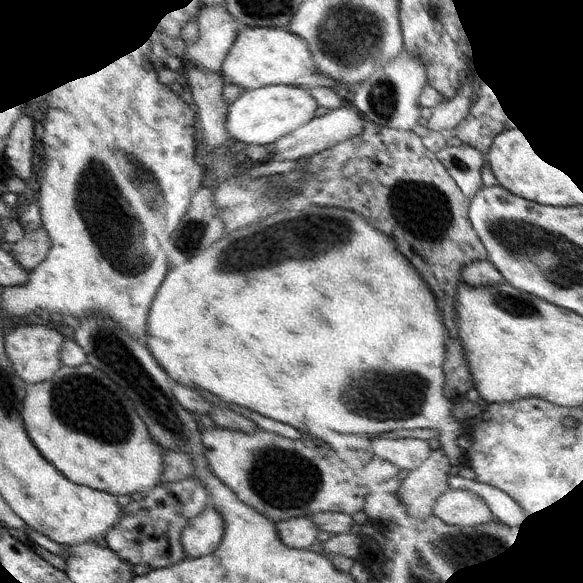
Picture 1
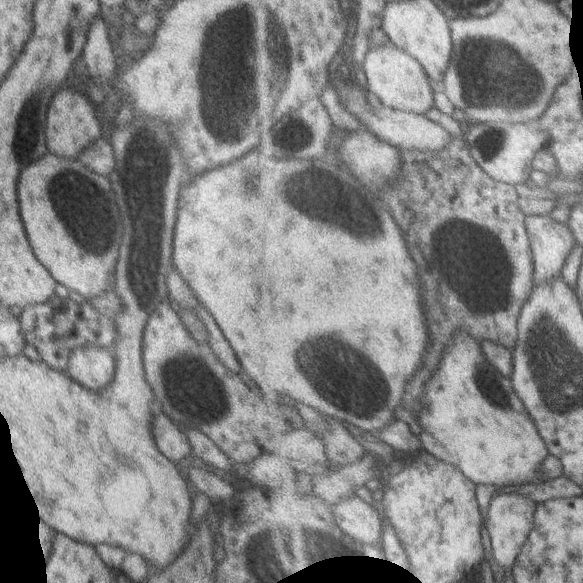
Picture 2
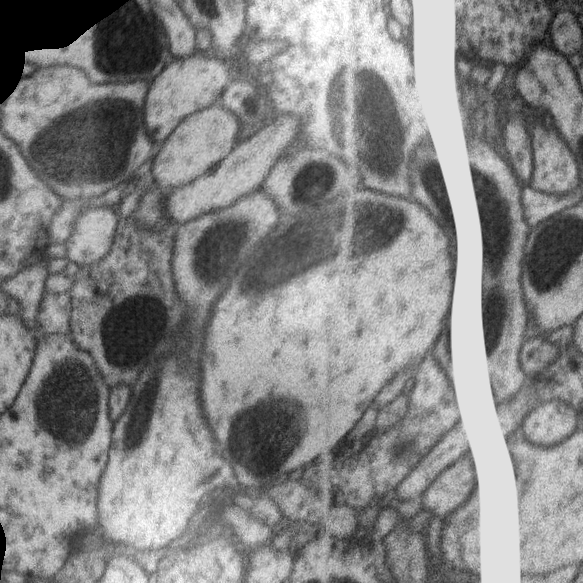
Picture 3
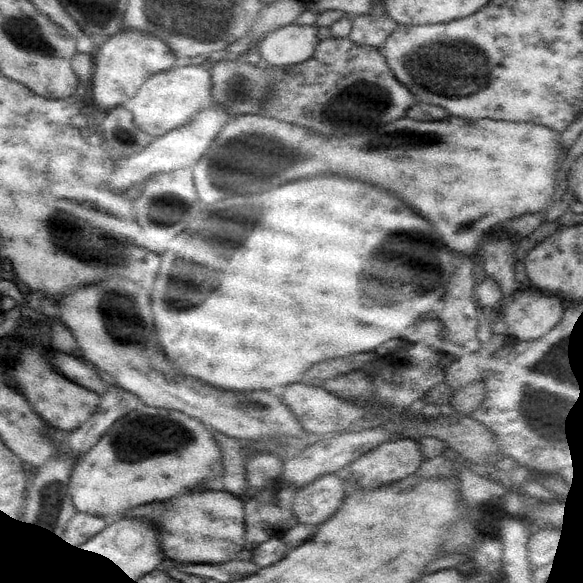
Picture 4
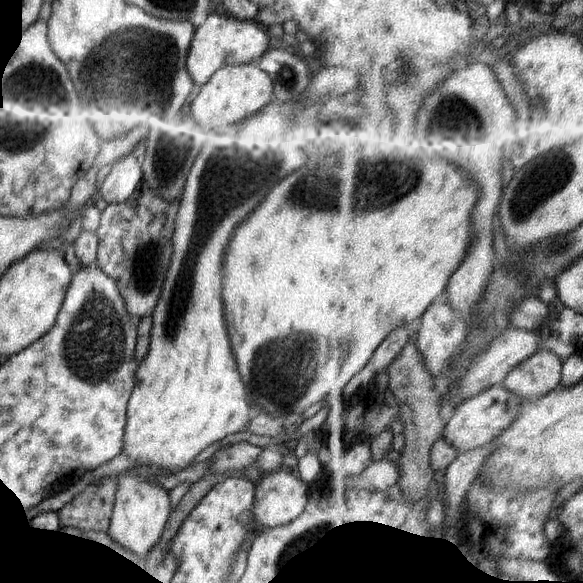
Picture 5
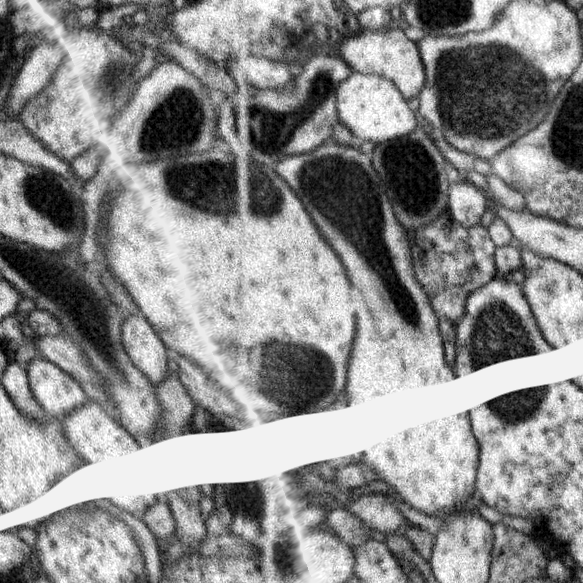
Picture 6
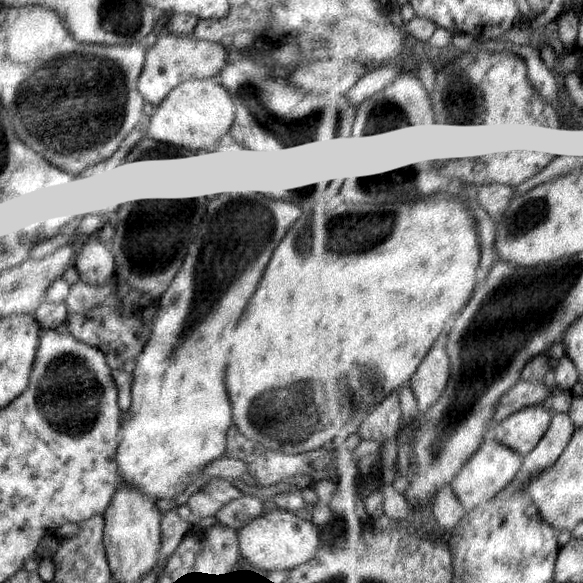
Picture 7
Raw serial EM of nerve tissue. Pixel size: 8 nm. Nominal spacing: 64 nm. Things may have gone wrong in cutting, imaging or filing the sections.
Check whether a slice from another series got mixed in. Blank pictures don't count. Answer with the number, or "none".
none

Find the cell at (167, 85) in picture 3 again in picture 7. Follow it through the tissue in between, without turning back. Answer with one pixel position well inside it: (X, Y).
(171, 60)

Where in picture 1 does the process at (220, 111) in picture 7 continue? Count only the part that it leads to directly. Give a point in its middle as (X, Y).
(268, 113)

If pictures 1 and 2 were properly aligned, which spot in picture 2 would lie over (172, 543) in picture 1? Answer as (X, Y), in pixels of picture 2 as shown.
(67, 349)

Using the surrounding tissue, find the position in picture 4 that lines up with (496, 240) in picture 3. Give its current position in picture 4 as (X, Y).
(167, 375)

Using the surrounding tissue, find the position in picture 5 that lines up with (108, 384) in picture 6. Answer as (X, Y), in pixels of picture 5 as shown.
(479, 369)

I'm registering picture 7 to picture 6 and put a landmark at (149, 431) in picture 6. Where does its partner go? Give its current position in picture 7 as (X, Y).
(438, 464)

